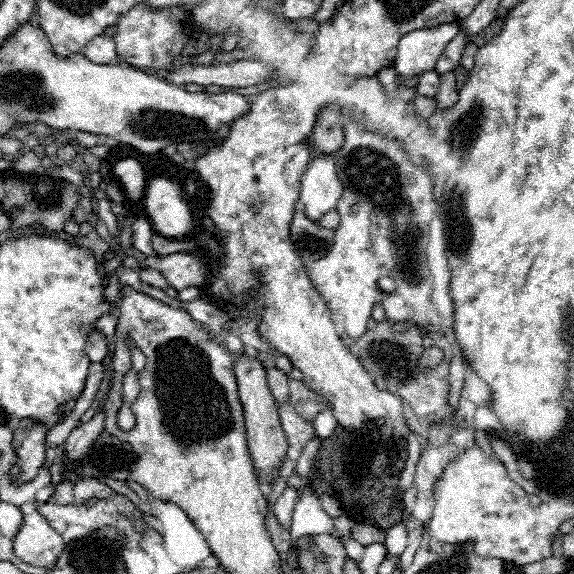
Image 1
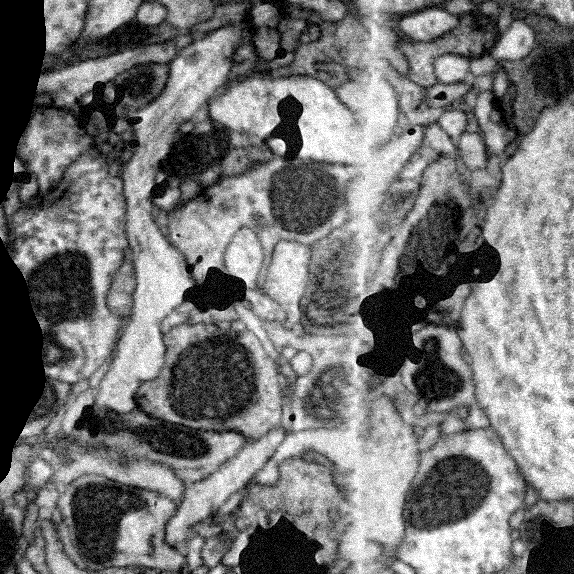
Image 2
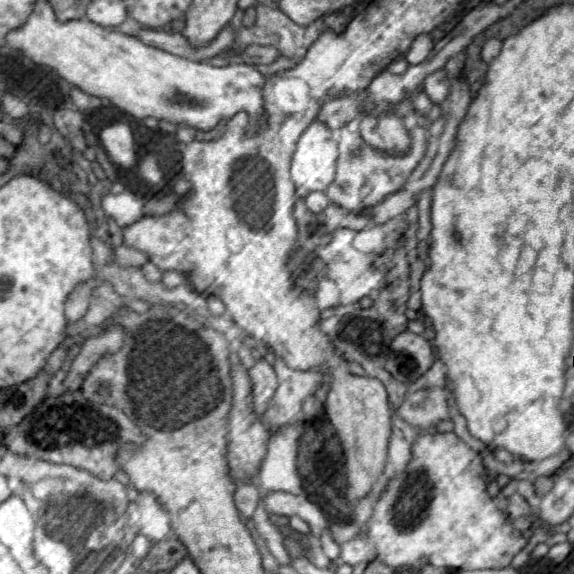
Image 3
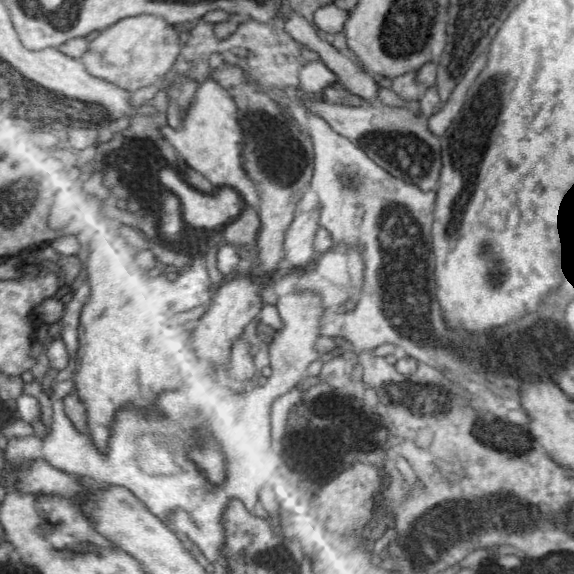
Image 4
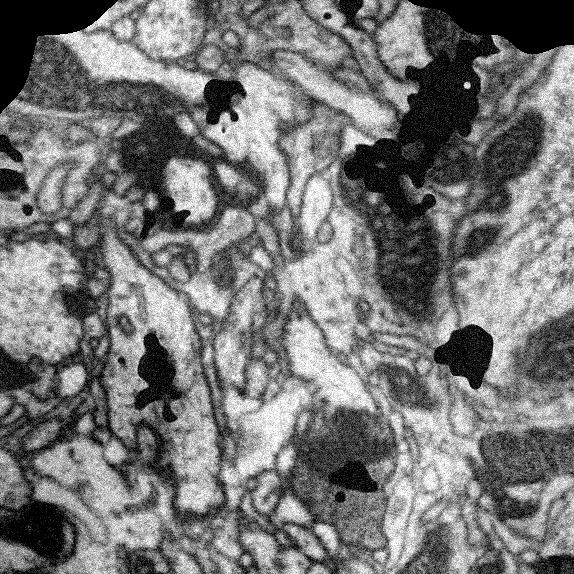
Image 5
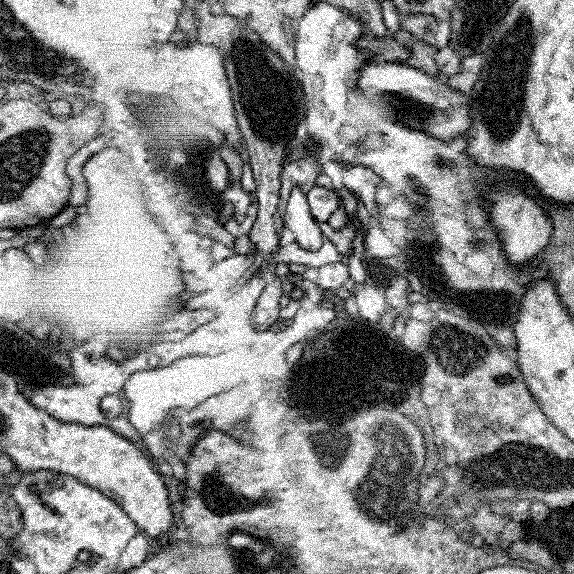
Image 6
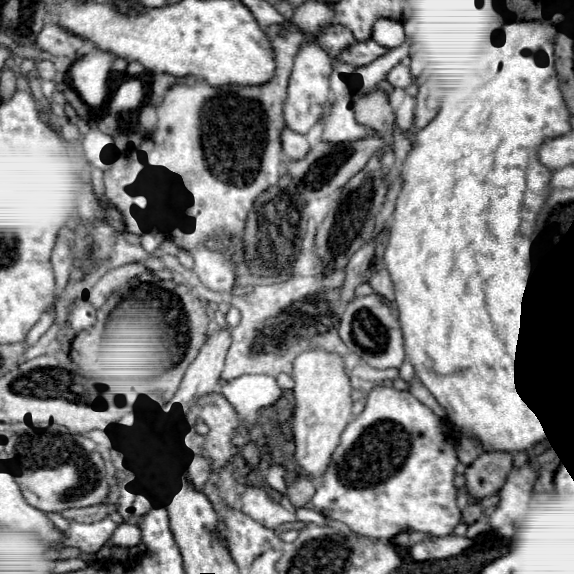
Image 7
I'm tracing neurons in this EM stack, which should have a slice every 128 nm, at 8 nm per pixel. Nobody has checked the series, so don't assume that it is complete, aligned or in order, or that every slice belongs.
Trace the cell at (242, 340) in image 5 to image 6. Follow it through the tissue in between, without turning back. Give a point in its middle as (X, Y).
(268, 105)

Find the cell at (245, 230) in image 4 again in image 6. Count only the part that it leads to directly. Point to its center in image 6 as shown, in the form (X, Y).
(248, 182)

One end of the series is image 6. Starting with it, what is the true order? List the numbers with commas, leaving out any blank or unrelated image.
6, 4, 5, 1, 3, 7, 2

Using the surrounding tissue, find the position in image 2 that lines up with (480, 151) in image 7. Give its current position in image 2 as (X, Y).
(556, 188)

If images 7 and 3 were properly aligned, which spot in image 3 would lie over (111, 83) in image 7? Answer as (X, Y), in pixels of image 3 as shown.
(134, 141)

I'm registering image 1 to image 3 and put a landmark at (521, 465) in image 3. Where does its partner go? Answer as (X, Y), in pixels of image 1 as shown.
(547, 463)

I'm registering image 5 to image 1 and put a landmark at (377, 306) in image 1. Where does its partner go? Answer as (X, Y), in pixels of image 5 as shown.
(369, 317)

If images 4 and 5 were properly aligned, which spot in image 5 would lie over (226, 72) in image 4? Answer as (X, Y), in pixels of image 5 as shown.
(252, 52)

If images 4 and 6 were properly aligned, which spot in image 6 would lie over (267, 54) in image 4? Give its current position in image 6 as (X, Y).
(271, 13)

